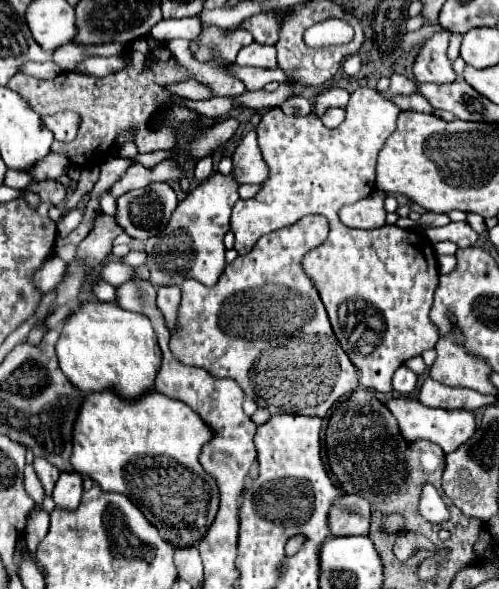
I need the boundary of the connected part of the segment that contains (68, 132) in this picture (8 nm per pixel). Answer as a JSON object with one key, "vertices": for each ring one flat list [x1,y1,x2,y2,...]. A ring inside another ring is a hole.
{"vertices":[[57,112,49,116,41,116,41,122,53,132,57,142,71,142,77,136,81,118,77,112]]}

